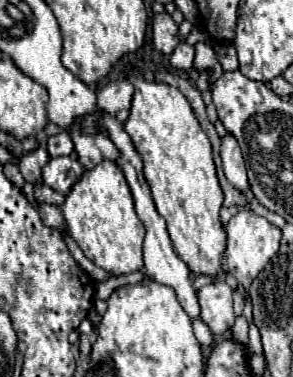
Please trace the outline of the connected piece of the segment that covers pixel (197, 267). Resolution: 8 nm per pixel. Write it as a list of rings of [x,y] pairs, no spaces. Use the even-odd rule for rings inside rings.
[[[133,67],[125,69],[125,77],[135,87],[125,131],[143,159],[143,173],[155,207],[167,221],[177,255],[193,273],[215,277],[221,271],[221,257],[225,253],[225,231],[219,223],[223,191],[215,175],[211,143],[197,123],[189,101],[177,87],[147,81]]]

